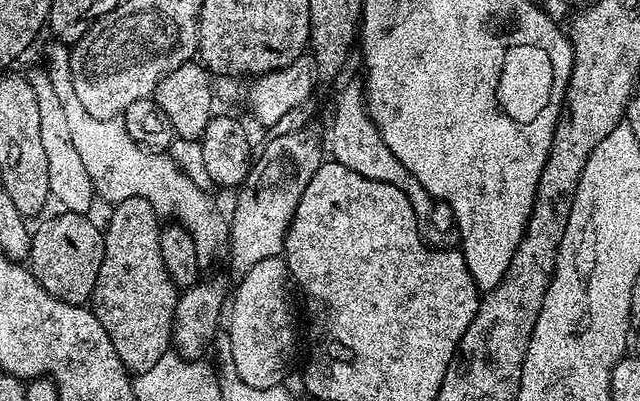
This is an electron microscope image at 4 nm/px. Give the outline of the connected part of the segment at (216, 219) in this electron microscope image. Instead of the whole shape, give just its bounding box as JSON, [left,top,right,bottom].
[44,42,228,267]

